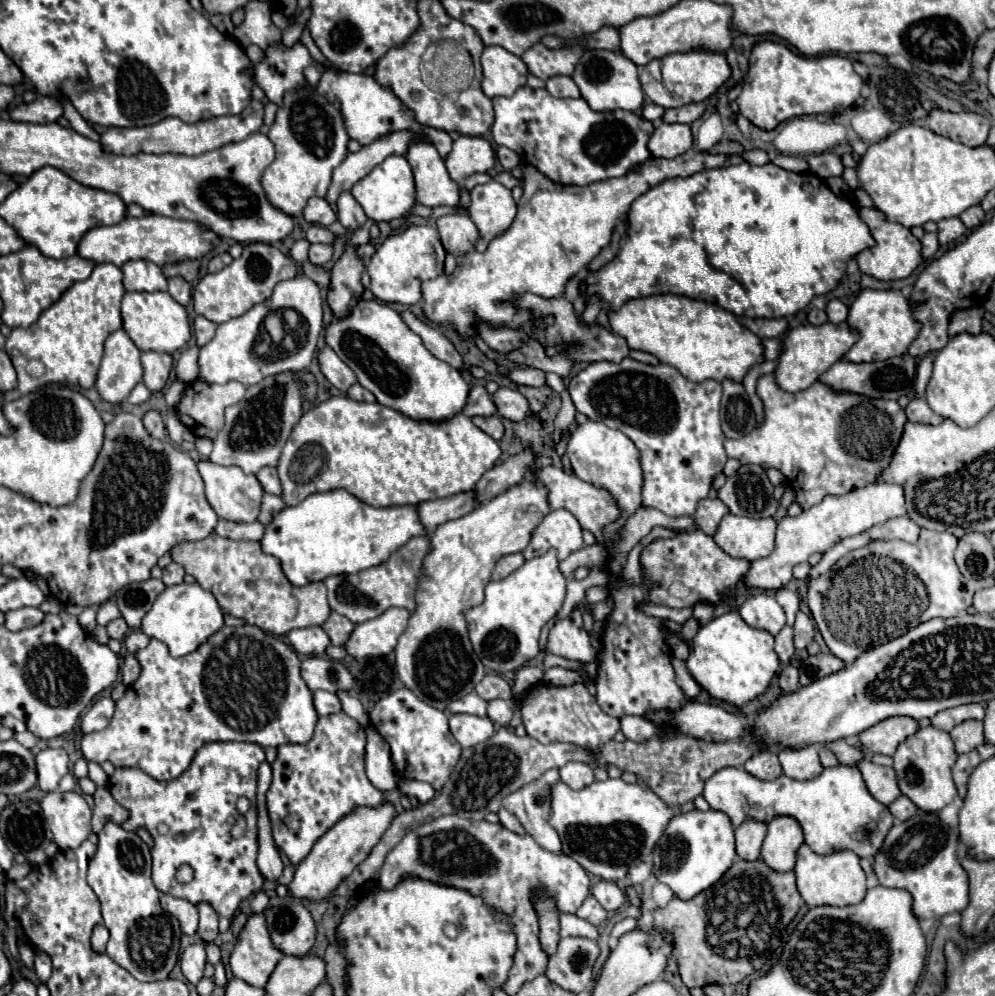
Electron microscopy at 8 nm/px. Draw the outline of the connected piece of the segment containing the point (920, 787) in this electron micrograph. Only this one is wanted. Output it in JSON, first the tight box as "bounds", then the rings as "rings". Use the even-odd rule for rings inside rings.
{"bounds":[894,726,958,812],"rings":[[[932,726],[920,728],[916,734],[908,736],[894,754],[894,772],[898,778],[898,788],[924,812],[940,812],[944,806],[954,802],[958,796],[952,782],[952,766],[958,754],[948,732],[936,730]]]}

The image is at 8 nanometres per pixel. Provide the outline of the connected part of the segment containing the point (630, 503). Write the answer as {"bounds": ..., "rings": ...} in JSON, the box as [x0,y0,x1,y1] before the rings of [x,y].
{"bounds":[566,420,642,546],"rings":[[[586,420],[582,424],[576,424],[570,428],[570,440],[566,446],[566,456],[572,462],[572,470],[574,474],[596,486],[606,490],[614,504],[620,510],[620,518],[610,522],[604,528],[604,544],[610,546],[612,536],[626,524],[626,520],[642,506],[642,498],[640,498],[640,490],[642,490],[642,468],[640,468],[640,460],[638,460],[638,450],[634,446],[634,442],[630,438],[626,438],[620,430],[612,430],[606,424],[594,422],[594,420]]]}

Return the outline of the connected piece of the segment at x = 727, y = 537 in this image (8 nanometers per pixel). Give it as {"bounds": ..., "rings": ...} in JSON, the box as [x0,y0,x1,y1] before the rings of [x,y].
{"bounds":[714,514,774,562],"rings":[[[726,514],[718,524],[714,542],[730,556],[744,558],[748,562],[766,558],[774,548],[774,518],[746,518]]]}

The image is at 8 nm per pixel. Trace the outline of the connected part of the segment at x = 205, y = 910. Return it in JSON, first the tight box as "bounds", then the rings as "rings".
{"bounds":[198,904,218,942],"rings":[[[198,904],[198,912],[200,912],[200,926],[198,926],[198,936],[202,942],[214,942],[214,938],[218,936],[218,916],[212,910],[210,904]]]}

